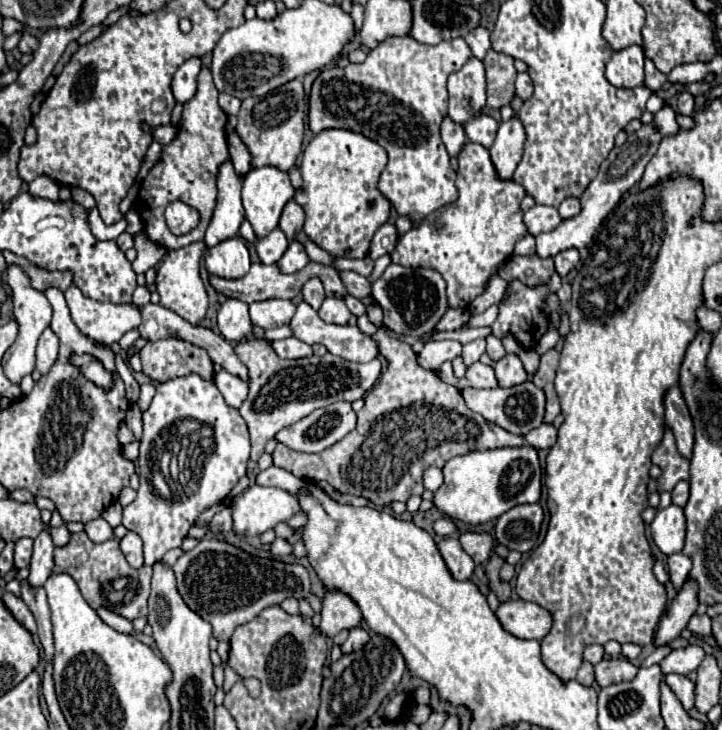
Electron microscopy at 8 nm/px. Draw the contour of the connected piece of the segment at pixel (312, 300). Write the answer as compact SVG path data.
M311 277L305 285L303 285L303 291L301 291L303 299L313 307L321 307L321 299L325 299L325 289L323 289L323 283L319 277Z

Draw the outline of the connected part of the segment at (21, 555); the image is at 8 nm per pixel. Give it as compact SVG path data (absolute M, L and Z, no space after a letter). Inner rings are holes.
M23 537L15 541L15 567L23 569L31 563L31 553L33 553L33 539Z

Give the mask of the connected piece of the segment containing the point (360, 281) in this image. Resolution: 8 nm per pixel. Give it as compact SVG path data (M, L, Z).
M339 271L339 279L343 281L345 289L349 295L361 299L363 303L369 303L371 301L371 295L369 295L369 281L365 277L361 277L359 273L355 271Z

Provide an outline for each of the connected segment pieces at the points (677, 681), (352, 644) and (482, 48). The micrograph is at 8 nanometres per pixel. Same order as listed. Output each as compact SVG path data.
M669 673L669 675L665 675L665 681L669 683L671 691L677 695L677 699L681 701L681 705L687 711L695 707L695 683L689 677L677 675L677 673Z
M355 627L355 629L349 631L349 637L347 637L347 641L341 645L341 651L343 651L343 653L357 651L357 649L361 649L367 641L369 641L369 633L367 633L365 629L361 629L361 627Z
M477 27L475 31L471 31L467 37L465 37L467 45L471 47L473 55L477 59L485 59L487 51L491 49L491 43L489 43L489 31L485 27Z

